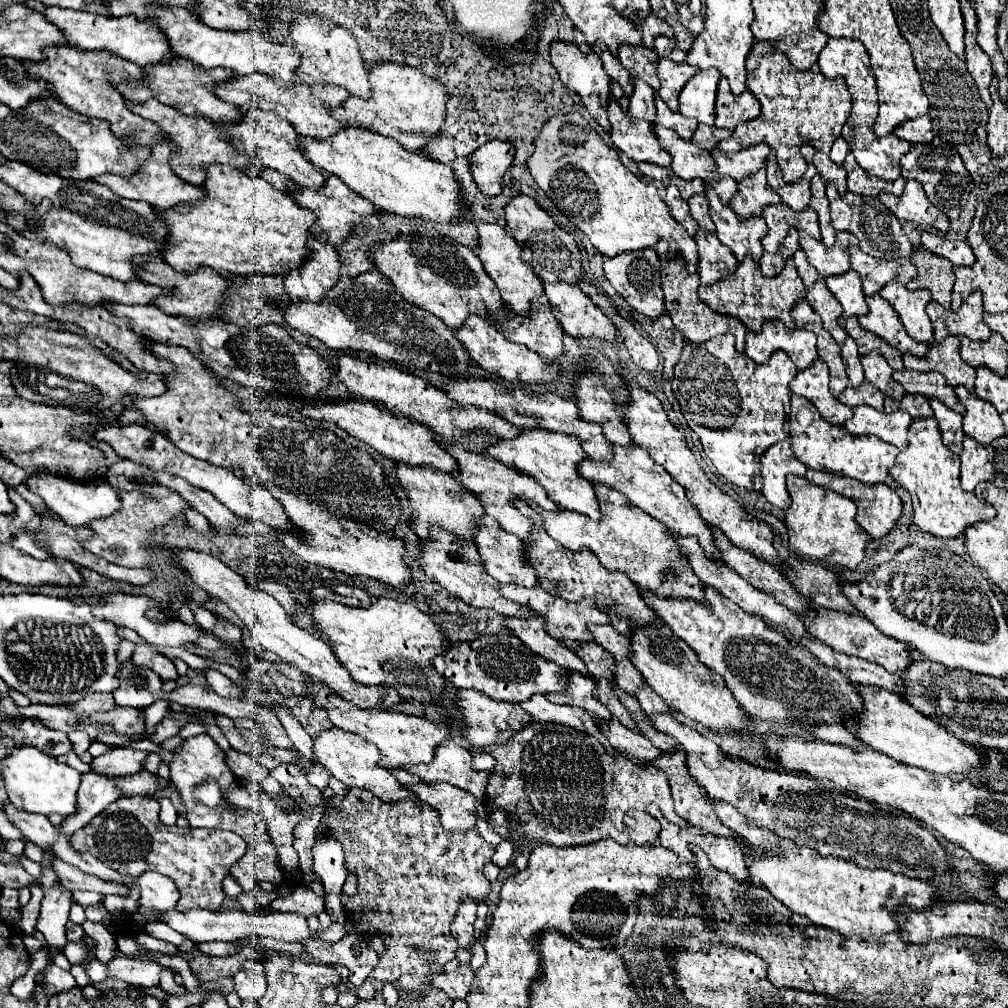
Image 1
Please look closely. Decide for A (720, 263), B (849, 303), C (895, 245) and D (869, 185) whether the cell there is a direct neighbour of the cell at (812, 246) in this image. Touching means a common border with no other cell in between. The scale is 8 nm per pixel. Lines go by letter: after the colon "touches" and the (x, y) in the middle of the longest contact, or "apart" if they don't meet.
A: apart
B: touches (839, 275)
C: touches (851, 234)
D: apart

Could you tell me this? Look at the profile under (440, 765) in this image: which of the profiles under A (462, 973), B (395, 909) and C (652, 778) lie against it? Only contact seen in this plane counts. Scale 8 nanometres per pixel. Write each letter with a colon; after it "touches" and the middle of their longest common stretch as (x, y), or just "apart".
A: apart
B: apart
C: touches (485, 785)

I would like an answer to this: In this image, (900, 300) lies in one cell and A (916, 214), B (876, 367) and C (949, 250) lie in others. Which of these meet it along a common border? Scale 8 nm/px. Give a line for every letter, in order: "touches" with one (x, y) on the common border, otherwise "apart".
A: apart
B: apart
C: apart

